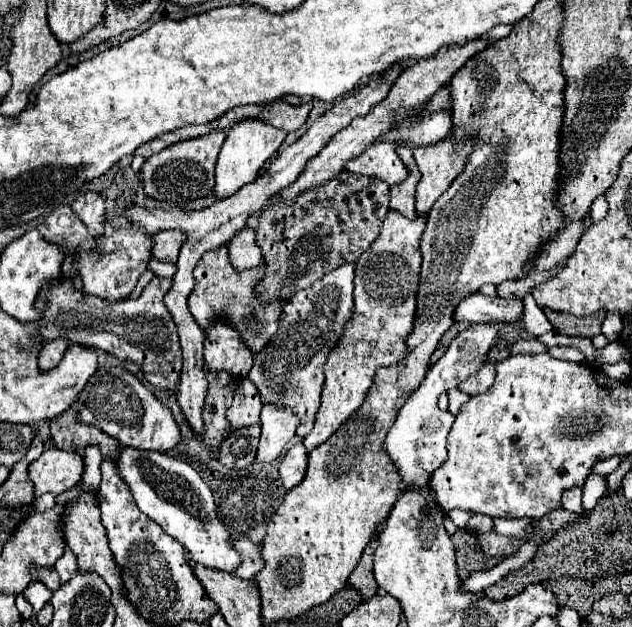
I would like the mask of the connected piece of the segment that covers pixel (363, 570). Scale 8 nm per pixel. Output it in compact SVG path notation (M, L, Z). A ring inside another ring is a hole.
M371 540L371 544L365 548L357 568L349 576L349 584L363 594L363 600L369 600L377 594L377 582L375 582L373 572L371 572L371 564L373 564L371 556L373 556L375 548L377 548L377 540Z

